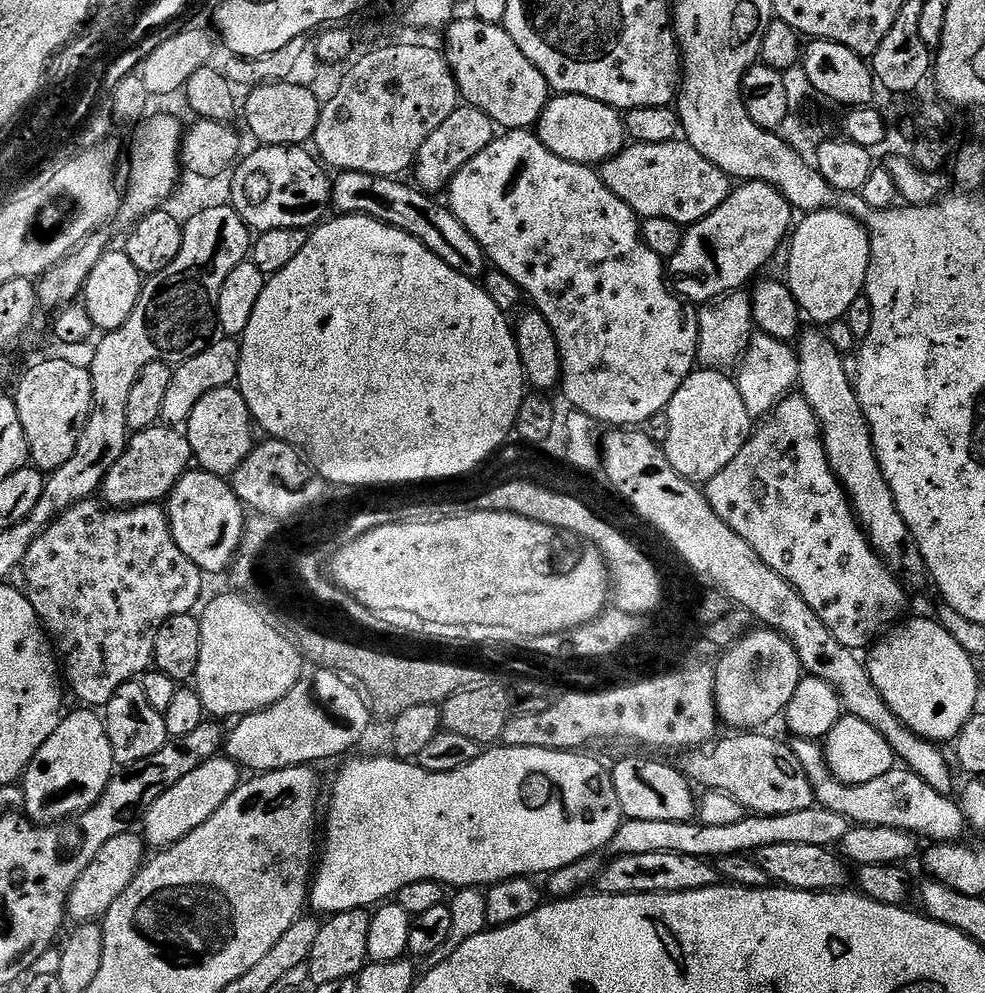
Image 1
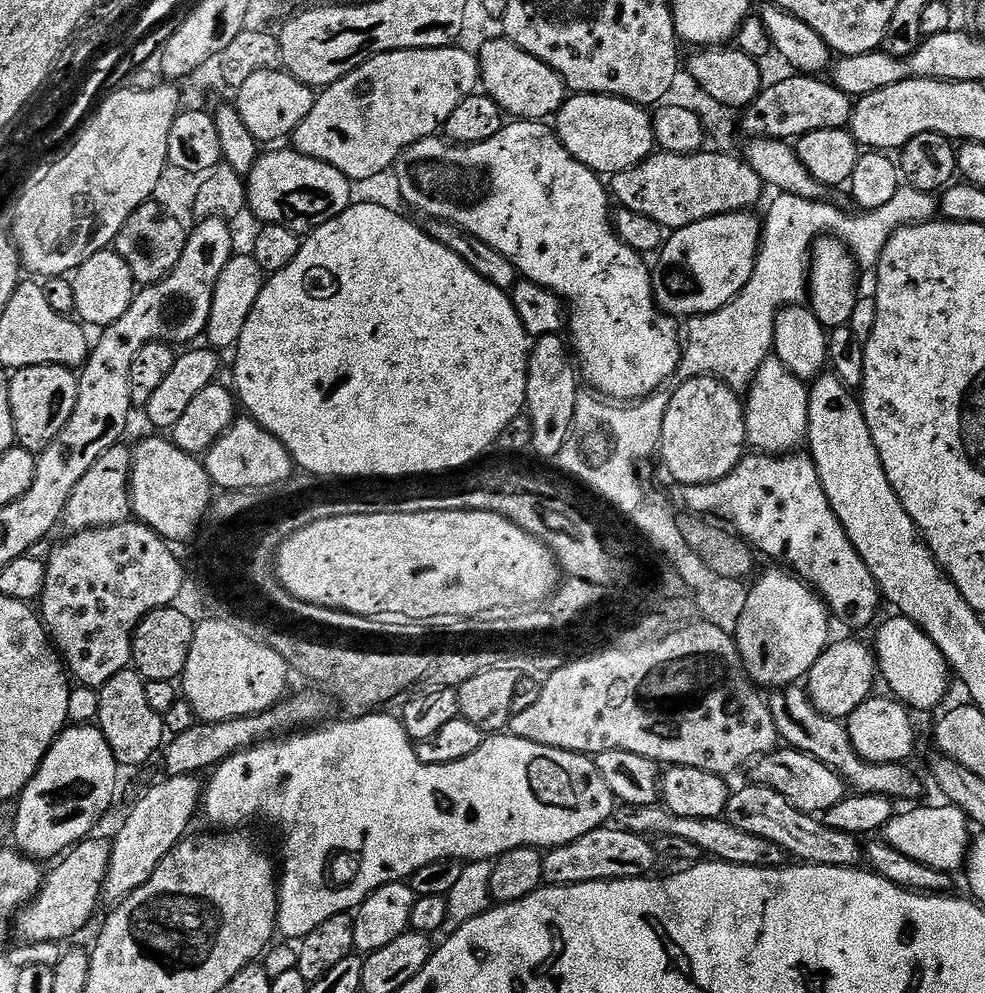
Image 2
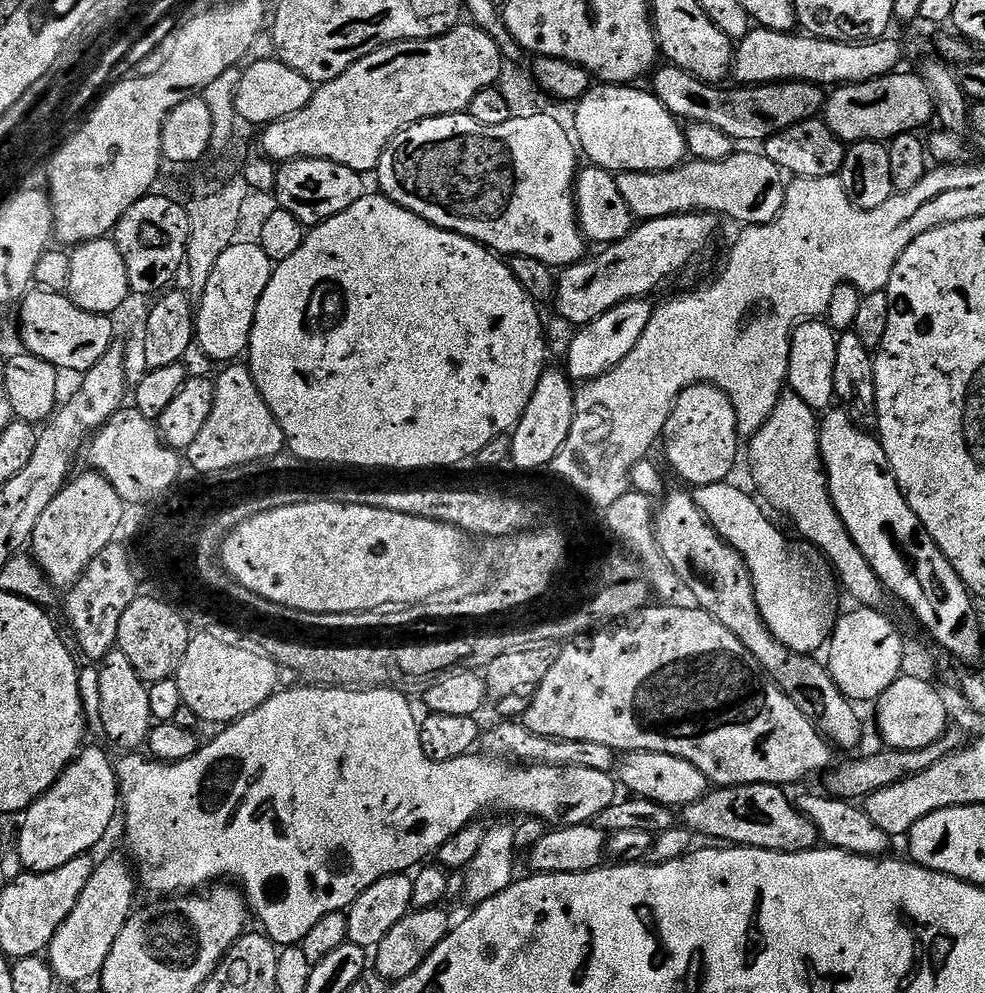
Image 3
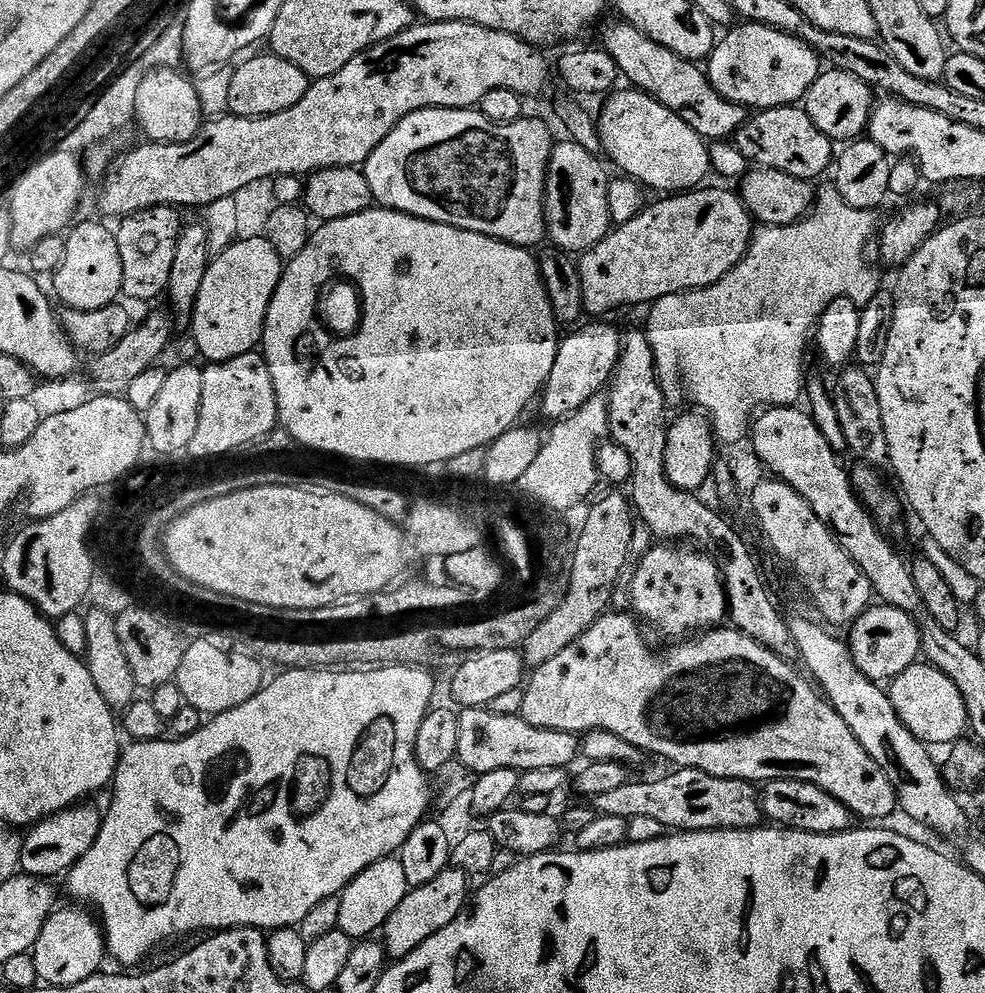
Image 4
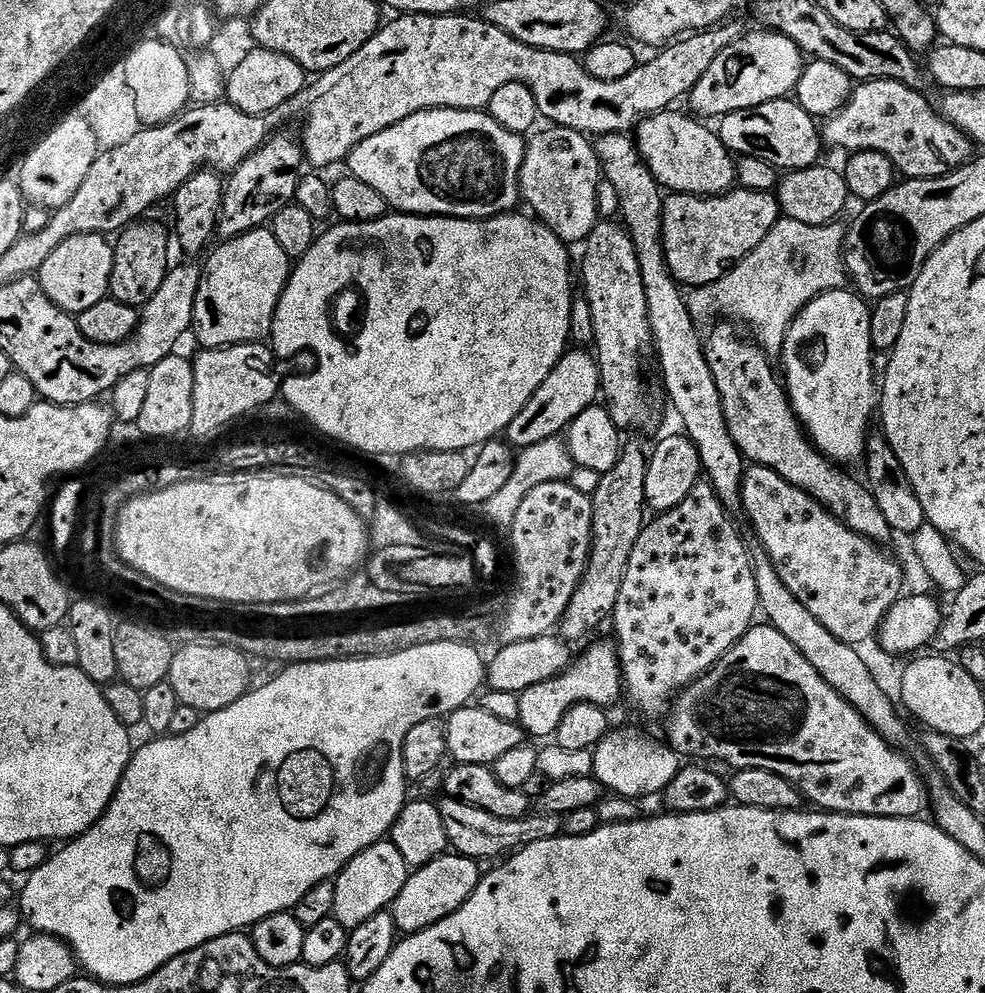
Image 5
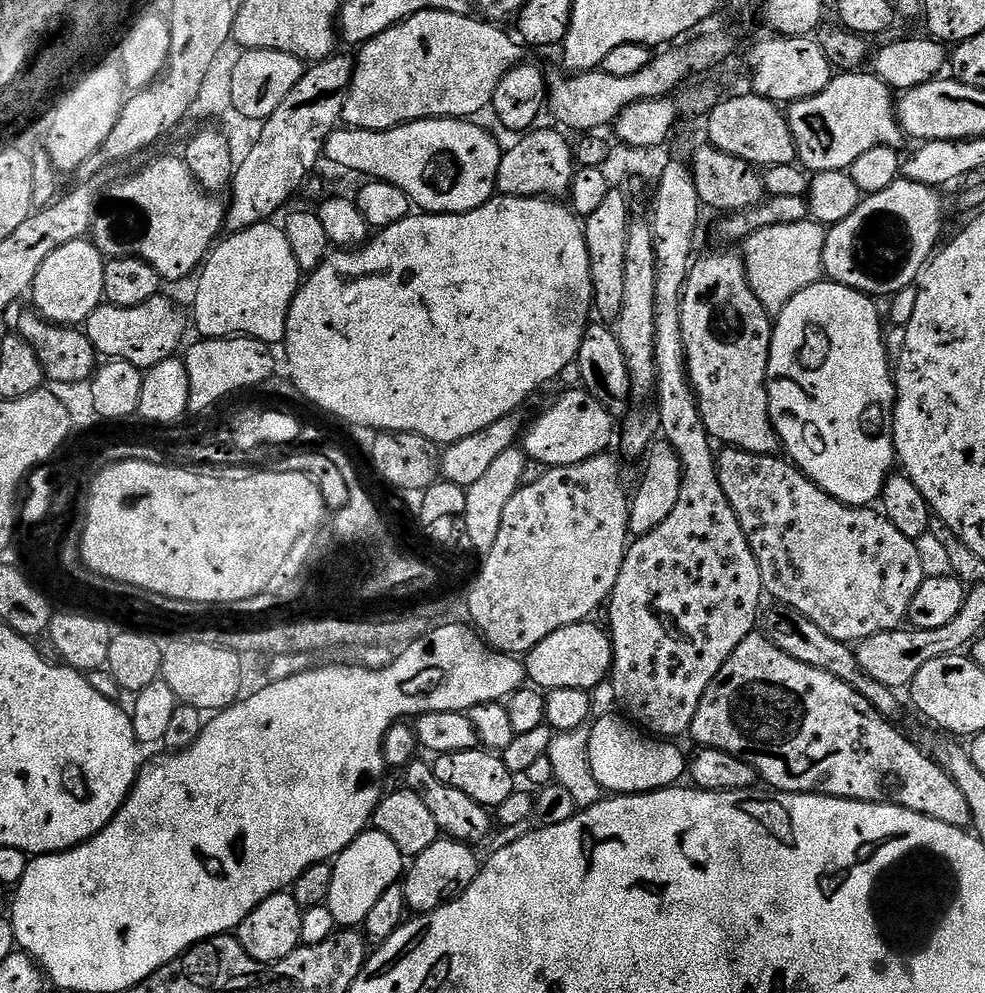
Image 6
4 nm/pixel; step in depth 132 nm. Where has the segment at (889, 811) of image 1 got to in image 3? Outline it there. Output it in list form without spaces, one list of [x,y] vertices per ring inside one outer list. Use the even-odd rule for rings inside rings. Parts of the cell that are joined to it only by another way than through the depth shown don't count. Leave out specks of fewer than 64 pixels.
[[[687,491],[671,492],[663,497],[664,505],[655,509],[652,528],[658,550],[673,567],[677,581],[688,587],[689,594],[696,599],[693,601],[702,611],[722,622],[722,626],[726,626],[726,630],[730,630],[730,634],[734,634],[734,638],[738,638],[738,642],[750,650],[766,675],[819,728],[820,735],[829,744],[837,749],[858,747],[860,720],[856,717],[857,705],[844,696],[842,690],[838,690],[827,667],[821,661],[819,664],[815,655],[792,652],[782,642],[778,642],[774,634],[770,634],[758,610],[748,563],[710,526]]]

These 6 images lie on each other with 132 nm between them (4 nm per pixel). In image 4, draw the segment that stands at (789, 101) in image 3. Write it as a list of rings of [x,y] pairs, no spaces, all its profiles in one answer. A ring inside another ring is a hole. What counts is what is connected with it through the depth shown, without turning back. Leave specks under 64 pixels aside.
[[[615,22],[604,32],[602,47],[614,58],[620,68],[621,77],[629,80],[633,89],[653,96],[666,110],[678,114],[690,130],[694,130],[703,140],[715,142],[735,137],[738,129],[748,121],[749,109],[728,101],[718,94],[718,90],[708,81],[708,73],[699,63],[683,60],[674,50],[666,50],[654,42],[642,30],[627,22]]]

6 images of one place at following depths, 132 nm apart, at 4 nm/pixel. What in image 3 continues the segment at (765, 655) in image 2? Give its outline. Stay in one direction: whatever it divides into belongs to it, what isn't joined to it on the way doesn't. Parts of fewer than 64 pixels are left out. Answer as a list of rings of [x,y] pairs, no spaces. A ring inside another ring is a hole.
[[[732,483],[707,484],[701,488],[693,487],[690,495],[710,522],[710,526],[748,563],[748,572],[752,575],[758,610],[762,614],[770,634],[774,634],[774,638],[778,638],[778,642],[782,642],[792,652],[819,653],[819,648],[821,651],[826,644],[826,632],[820,629],[820,592],[837,591],[838,588],[838,581],[832,571],[832,565],[803,539],[791,540],[786,533],[779,532],[768,521],[767,514],[769,515],[769,513],[762,507],[761,501],[751,491],[749,491],[750,493],[743,492],[738,485]]]

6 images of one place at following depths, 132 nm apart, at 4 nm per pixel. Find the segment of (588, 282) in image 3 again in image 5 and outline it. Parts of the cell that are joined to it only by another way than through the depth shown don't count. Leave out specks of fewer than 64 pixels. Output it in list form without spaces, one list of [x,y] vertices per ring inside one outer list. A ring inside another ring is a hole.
[[[737,187],[723,196],[685,196],[672,194],[664,202],[664,259],[677,284],[689,289],[707,288],[723,280],[728,270],[735,266],[770,230],[782,219],[780,201],[775,195],[767,192],[751,192]]]

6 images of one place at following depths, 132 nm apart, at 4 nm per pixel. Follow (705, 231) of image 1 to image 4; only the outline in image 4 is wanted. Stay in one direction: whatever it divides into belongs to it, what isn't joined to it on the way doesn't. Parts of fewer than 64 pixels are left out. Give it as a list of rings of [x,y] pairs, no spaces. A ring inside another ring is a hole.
[[[604,322],[588,323],[592,324],[585,323],[561,339],[560,349],[554,358],[554,370],[550,370],[550,378],[544,383],[542,399],[539,401],[549,421],[564,420],[586,406],[590,398],[601,395],[609,387],[612,373],[620,360],[621,329],[616,329],[612,324],[600,324]]]

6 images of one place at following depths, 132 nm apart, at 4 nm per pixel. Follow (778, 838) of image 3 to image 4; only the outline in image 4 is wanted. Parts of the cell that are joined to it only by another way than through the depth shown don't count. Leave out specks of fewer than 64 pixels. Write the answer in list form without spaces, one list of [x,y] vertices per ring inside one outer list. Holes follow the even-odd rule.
[[[676,768],[669,776],[660,776],[657,780],[629,779],[628,783],[609,790],[607,794],[591,797],[590,803],[601,816],[613,816],[629,822],[638,819],[653,820],[661,824],[661,829],[672,832],[701,832],[702,830],[730,830],[731,828],[759,828],[762,824],[760,810],[760,792],[755,783],[734,778],[718,778],[693,768]]]

